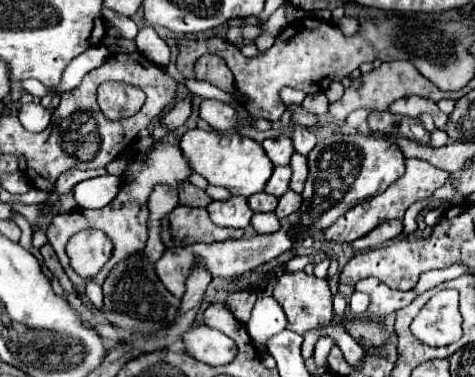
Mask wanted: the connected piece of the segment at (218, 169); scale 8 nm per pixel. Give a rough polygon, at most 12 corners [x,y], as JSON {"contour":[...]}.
{"contour":[[194,128],[180,148],[194,172],[244,198],[274,164],[236,132]]}

